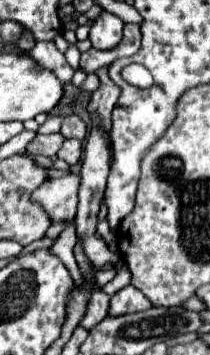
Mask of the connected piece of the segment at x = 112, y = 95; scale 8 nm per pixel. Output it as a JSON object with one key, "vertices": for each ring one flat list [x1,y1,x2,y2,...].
{"vertices":[[100,68,98,70,98,78,100,78,100,88,92,94,92,100,88,104,88,110,94,112,98,110,100,116,106,120,106,128,110,128,110,112,120,96,120,88,108,78,108,68]]}

